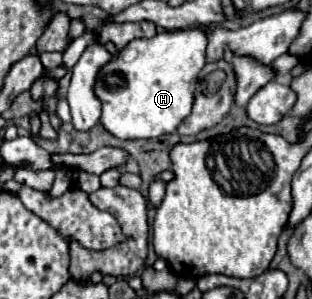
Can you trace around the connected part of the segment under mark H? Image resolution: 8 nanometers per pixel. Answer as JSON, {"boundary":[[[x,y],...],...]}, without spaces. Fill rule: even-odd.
{"boundary":[[[198,26],[164,30],[150,40],[132,40],[118,58],[112,58],[98,72],[94,92],[102,100],[100,124],[120,140],[172,134],[192,110],[196,78],[206,64],[206,46],[206,30]]]}

